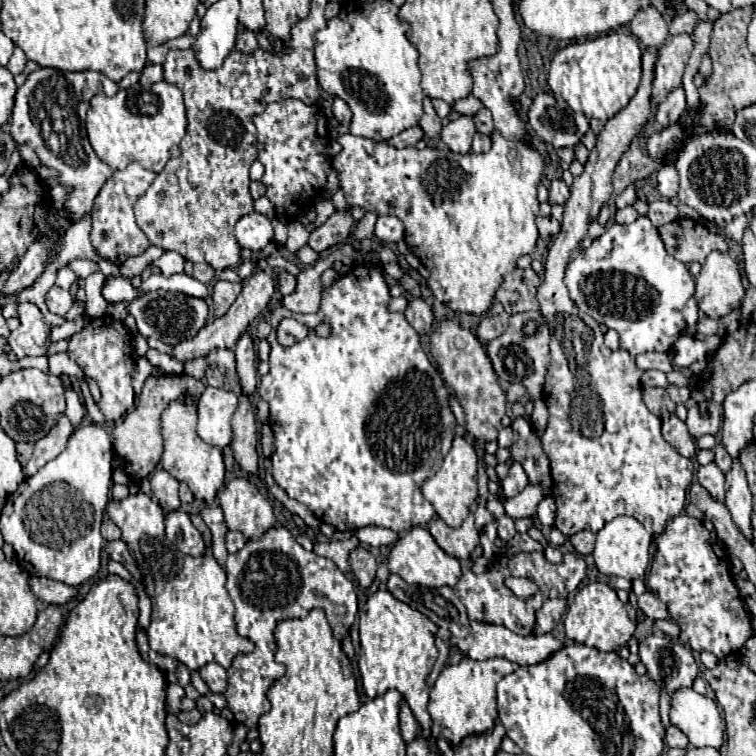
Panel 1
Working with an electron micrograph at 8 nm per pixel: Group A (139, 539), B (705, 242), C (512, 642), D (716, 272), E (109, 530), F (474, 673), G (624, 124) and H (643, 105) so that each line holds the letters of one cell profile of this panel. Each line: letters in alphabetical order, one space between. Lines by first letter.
A
B
C
D
E
F
G H

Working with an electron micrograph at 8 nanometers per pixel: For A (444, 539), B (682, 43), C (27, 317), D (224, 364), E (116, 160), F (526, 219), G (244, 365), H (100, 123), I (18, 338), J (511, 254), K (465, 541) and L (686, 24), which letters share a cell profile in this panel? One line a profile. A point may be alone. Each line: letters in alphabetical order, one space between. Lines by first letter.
A K
B
C I
D
E H
F J
G
L

